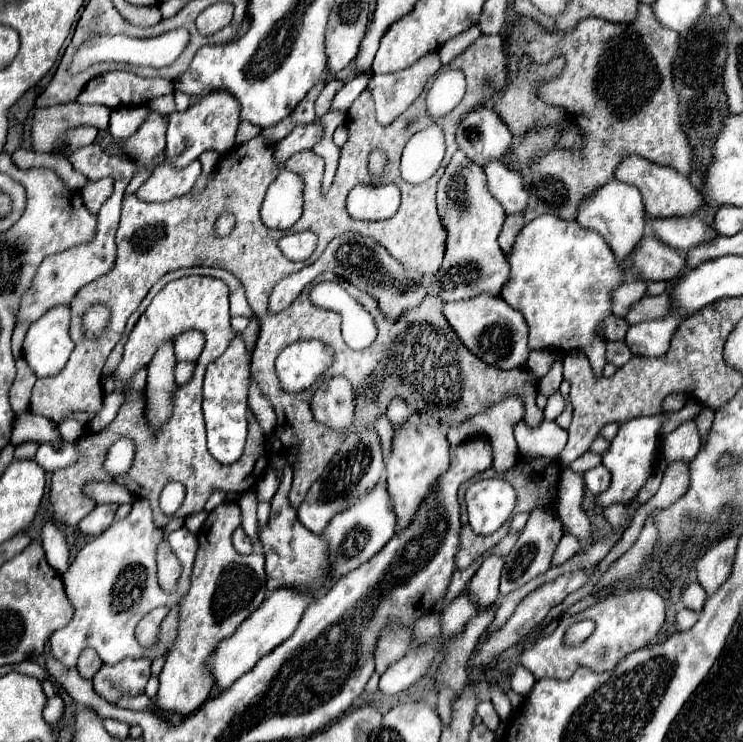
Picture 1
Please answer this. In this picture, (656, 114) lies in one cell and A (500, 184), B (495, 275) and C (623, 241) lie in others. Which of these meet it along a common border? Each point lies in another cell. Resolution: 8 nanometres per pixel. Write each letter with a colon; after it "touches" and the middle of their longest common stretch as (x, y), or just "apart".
A: touches (527, 193)
B: touches (499, 234)
C: touches (589, 196)

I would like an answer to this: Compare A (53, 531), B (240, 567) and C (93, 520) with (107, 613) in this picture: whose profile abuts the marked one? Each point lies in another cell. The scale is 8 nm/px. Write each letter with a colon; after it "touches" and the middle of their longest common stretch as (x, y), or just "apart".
A: touches (66, 569)
B: touches (189, 578)
C: touches (104, 530)

